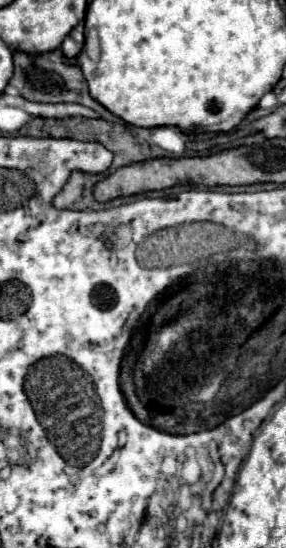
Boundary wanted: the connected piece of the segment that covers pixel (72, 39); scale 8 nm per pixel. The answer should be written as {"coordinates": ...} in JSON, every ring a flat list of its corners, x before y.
{"coordinates":[[73,29,61,43,61,51,67,55,67,57,77,57,79,51,83,49,83,33,79,29]]}

